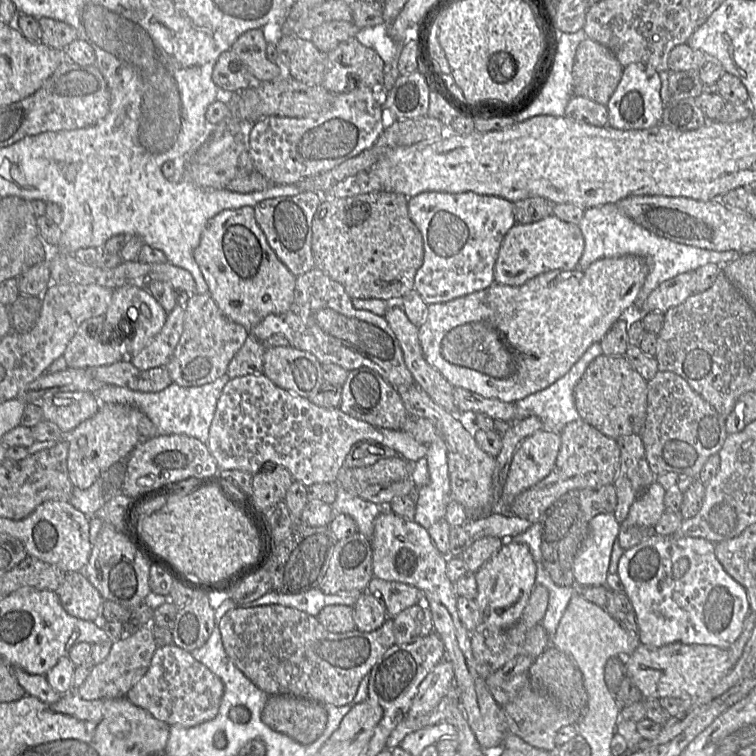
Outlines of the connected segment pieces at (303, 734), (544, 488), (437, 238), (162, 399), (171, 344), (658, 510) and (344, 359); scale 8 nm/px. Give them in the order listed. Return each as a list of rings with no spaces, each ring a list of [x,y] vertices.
[[[288,694],[270,695],[261,720],[272,730],[300,744],[311,744],[324,731],[327,711],[323,704]]]
[[[569,422],[560,433],[561,446],[552,471],[543,480],[517,495],[509,514],[537,523],[541,515],[562,495],[574,489],[598,489],[613,484],[620,470],[620,448],[617,440],[585,422]]]
[[[427,191],[408,198],[408,211],[423,239],[424,259],[414,278],[414,290],[426,304],[447,302],[486,289],[494,283],[494,266],[499,248],[506,233],[516,224],[513,203],[474,192]]]
[[[222,375],[215,381],[200,386],[180,386],[172,383],[159,392],[141,392],[126,387],[105,384],[92,392],[100,403],[130,405],[148,416],[157,428],[158,435],[184,434],[207,444],[210,426],[217,402],[230,377]]]
[[[178,303],[167,314],[161,331],[138,354],[130,357],[132,364],[142,370],[166,366],[179,342],[183,330],[185,309]]]
[[[655,480],[631,505],[627,524],[654,528],[665,512],[665,493],[663,486]]]
[[[316,267],[296,277],[294,298],[289,310],[283,314],[268,314],[251,330],[251,334],[259,341],[265,341],[273,334],[283,334],[289,346],[312,353],[322,364],[337,364],[347,371],[368,367],[378,372],[396,390],[399,386],[416,383],[405,364],[399,341],[385,317],[356,309],[344,287]]]

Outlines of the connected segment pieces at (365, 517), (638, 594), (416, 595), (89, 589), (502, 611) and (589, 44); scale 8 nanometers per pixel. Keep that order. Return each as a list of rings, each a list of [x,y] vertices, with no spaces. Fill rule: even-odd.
[[[336,484],[336,499],[331,504],[335,514],[349,515],[357,524],[358,532],[372,539],[374,520],[387,506],[380,506],[347,492]]]
[[[652,534],[638,545],[624,551],[619,559],[617,573],[625,587],[625,593],[630,599],[637,617],[639,627],[639,639],[643,645],[650,647],[661,647],[673,642],[684,644],[713,645],[728,649],[738,639],[743,631],[744,621],[751,611],[746,589],[731,577],[715,554],[715,544],[701,537],[675,537],[673,535]]]
[[[373,577],[362,592],[369,592],[384,601],[387,618],[394,618],[401,611],[425,600],[424,593],[414,586],[377,577]]]
[[[66,572],[62,584],[55,592],[71,616],[86,621],[101,620],[105,600],[84,572]]]
[[[509,541],[475,572],[478,593],[475,598],[484,622],[507,628],[518,622],[536,584],[537,566],[528,546]]]
[[[587,37],[577,46],[574,57],[573,95],[606,106],[622,78],[623,70],[607,47]]]

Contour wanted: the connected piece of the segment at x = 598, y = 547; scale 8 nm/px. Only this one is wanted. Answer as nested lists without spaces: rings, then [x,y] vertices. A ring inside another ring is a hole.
[[[614,513],[598,514],[589,523],[589,533],[573,562],[573,575],[577,585],[606,585],[614,540],[620,523]]]

